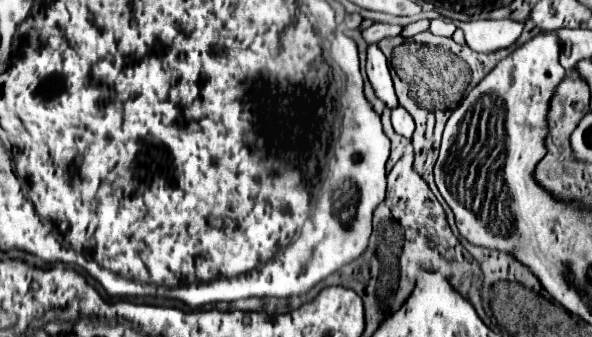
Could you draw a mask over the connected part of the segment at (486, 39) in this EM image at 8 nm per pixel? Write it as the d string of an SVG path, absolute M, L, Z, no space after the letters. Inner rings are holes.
M476 20L476 22L456 22L464 30L466 44L476 52L494 52L512 46L524 24L516 20Z

